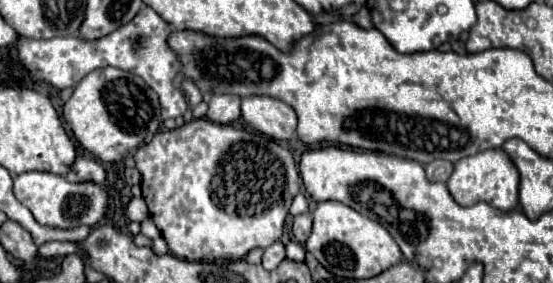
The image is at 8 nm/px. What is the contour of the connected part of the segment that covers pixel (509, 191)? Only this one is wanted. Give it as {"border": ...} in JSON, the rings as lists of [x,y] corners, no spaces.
{"border":[[[489,149],[489,151],[481,151],[477,155],[459,159],[455,163],[453,175],[447,181],[447,189],[459,205],[467,207],[467,205],[475,205],[479,201],[487,201],[489,205],[493,205],[495,209],[501,209],[501,211],[511,211],[519,205],[517,187],[519,187],[519,171],[503,149]]]}

